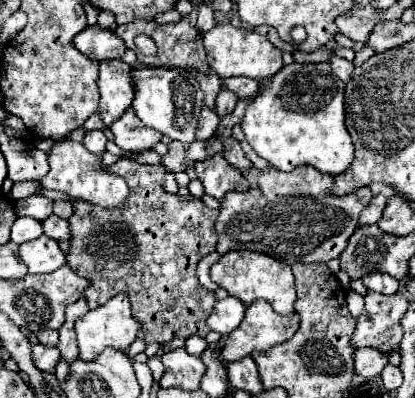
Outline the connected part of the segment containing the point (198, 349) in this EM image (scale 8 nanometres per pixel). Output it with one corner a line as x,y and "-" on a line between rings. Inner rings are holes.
189,336
185,348
187,348
187,352
191,352
195,356
201,356
205,352
205,348
207,348
207,342
203,338
199,338
199,336

